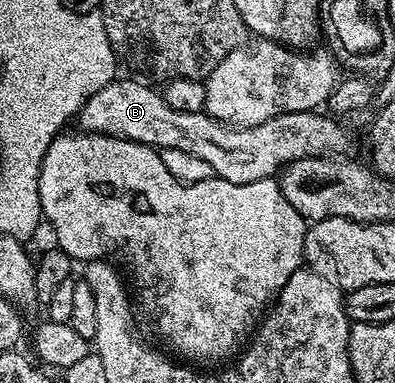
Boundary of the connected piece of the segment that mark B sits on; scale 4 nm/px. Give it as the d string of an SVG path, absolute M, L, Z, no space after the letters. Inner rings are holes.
M108 80L106 85L98 86L90 94L91 97L83 105L79 113L80 130L88 133L110 133L117 137L124 137L127 141L139 141L142 145L150 145L158 150L176 149L189 151L189 155L197 155L197 159L205 159L209 163L212 174L229 183L253 183L266 177L274 178L277 171L282 170L290 161L305 157L322 157L324 155L343 155L351 145L351 137L338 125L336 118L331 115L322 117L322 112L282 113L273 119L265 119L256 125L229 125L225 121L218 121L207 112L173 111L169 103L163 101L163 94L158 88L150 89L139 81Z

